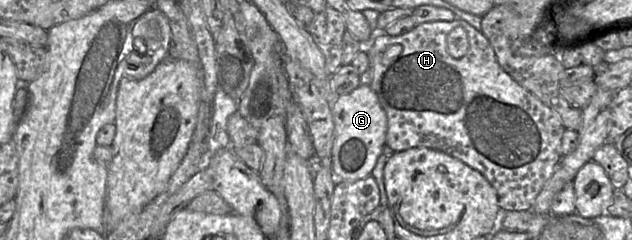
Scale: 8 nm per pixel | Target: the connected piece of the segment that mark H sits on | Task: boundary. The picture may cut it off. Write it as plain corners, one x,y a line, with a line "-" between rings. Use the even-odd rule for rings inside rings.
456,19
451,22
432,21
415,25
411,31
400,36
390,36
384,32
381,33
381,31
378,30
377,36
371,42
365,44
364,50
369,56
369,66
372,69
373,75
370,87
377,95
387,116
387,147
392,149
394,152
416,147
427,147
444,152
466,163
471,168
480,172
487,179
497,192
500,209
508,211
527,211
533,209
536,199
542,191
545,183
552,177
564,157
561,143
565,127
555,111
543,104
528,90
520,86
501,68
497,62
491,44
481,31
475,29
473,26
461,19
-
455,28
463,28
466,31
469,40
469,50
466,55
461,58
454,58
447,52
446,48
447,35

